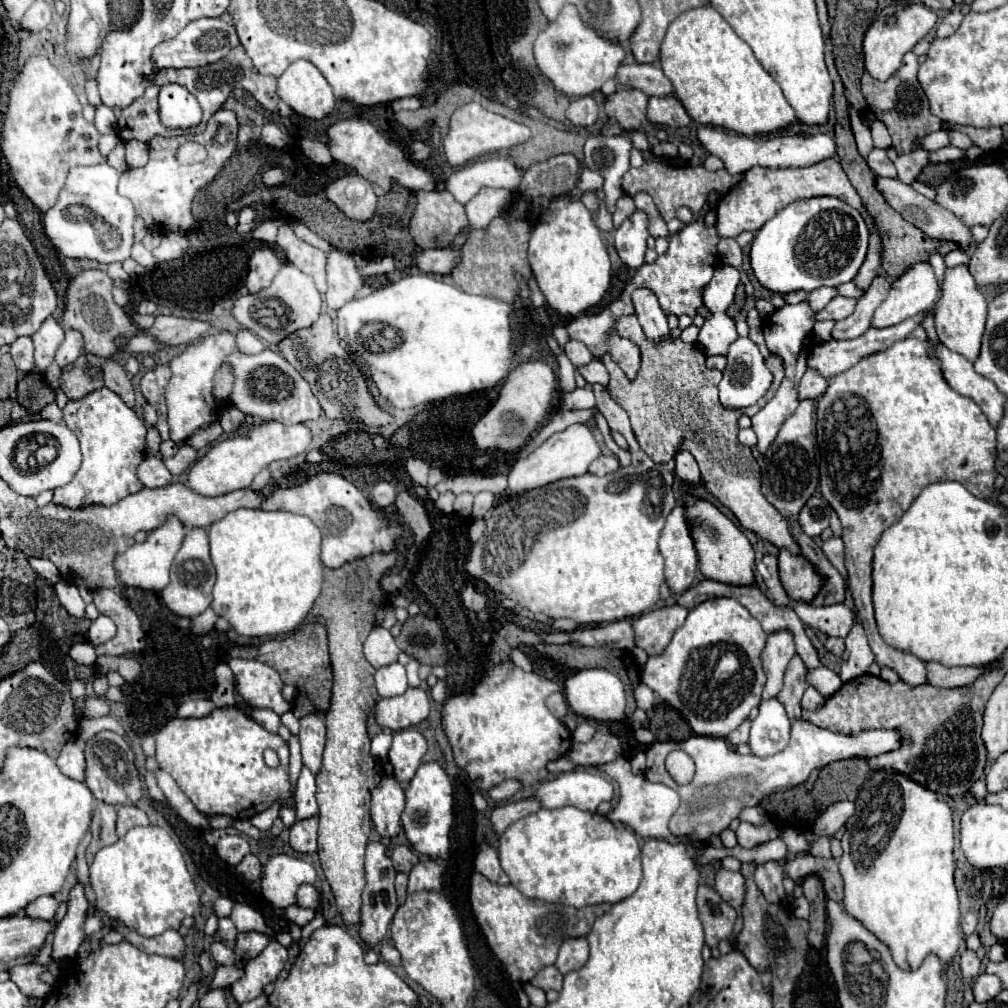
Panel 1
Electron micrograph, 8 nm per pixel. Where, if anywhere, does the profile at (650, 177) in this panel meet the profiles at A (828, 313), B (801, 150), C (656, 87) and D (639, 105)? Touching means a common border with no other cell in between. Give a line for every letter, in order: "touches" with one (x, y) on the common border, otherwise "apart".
A: apart
B: touches (732, 172)
C: apart
D: apart

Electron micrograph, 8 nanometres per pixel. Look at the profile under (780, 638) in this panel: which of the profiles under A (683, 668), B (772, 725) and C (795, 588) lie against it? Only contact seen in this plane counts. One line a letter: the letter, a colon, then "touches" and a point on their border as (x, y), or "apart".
A: touches (762, 668)
B: touches (769, 697)
C: apart

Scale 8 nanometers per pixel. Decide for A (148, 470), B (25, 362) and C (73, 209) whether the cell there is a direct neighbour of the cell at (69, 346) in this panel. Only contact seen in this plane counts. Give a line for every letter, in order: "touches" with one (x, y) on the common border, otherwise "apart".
A: apart
B: apart
C: apart

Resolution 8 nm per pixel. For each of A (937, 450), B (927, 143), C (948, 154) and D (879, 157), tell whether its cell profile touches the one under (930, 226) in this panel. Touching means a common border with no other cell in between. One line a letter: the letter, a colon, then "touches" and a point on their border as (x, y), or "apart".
A: apart
B: apart
C: apart
D: touches (885, 175)

